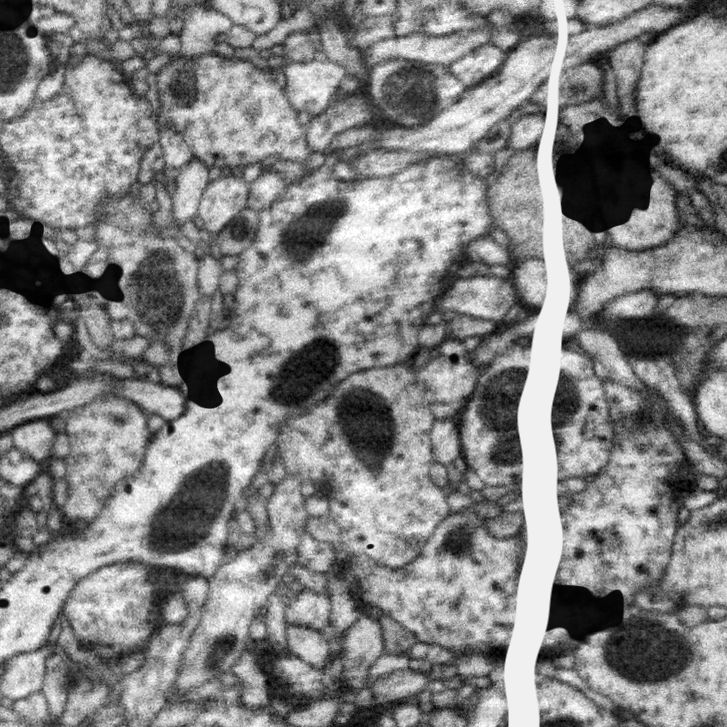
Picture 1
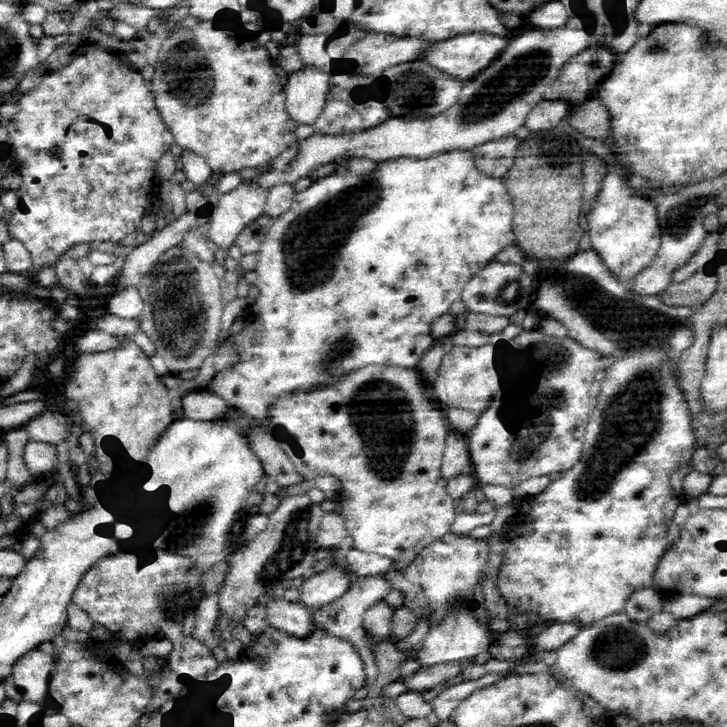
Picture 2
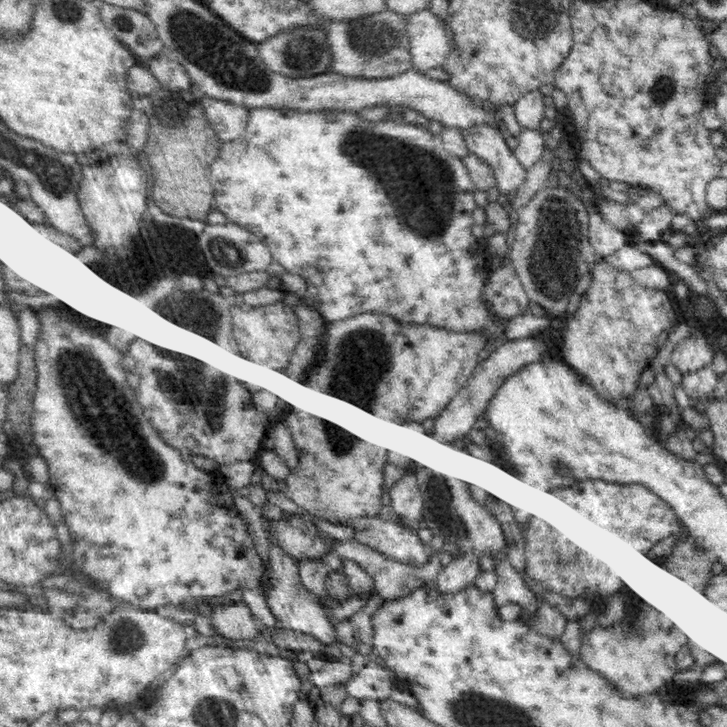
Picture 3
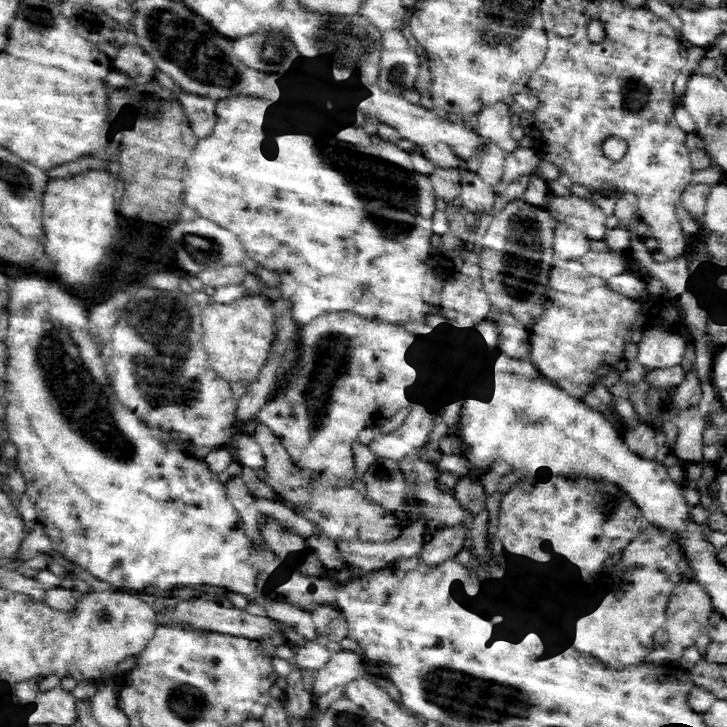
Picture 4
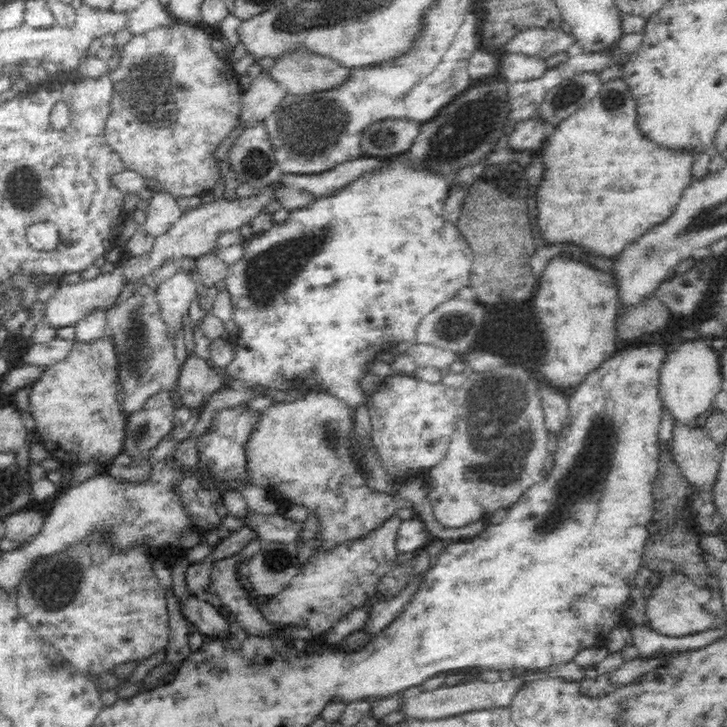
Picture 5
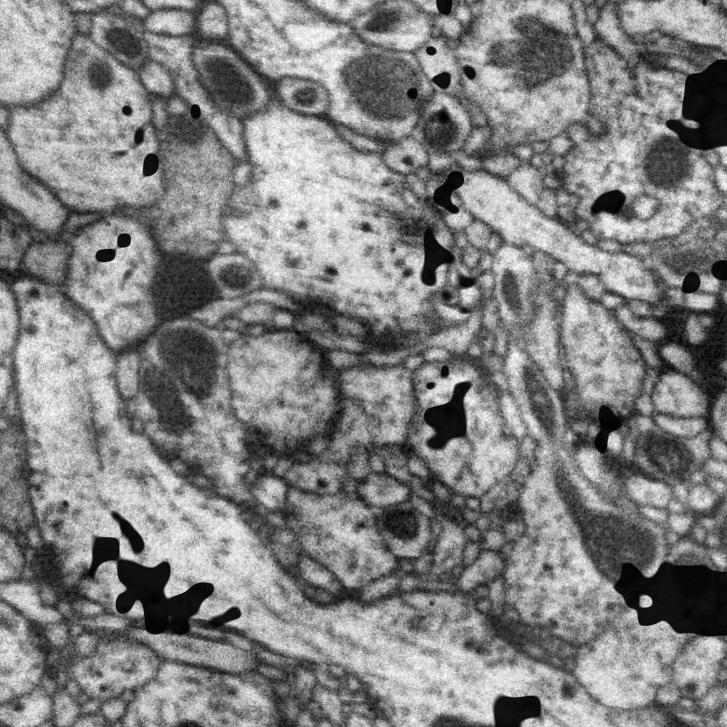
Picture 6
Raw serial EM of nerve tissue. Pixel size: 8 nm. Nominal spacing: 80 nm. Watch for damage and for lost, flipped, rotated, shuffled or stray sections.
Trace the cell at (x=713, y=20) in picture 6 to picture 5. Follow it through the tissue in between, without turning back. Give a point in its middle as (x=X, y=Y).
(x=63, y=46)

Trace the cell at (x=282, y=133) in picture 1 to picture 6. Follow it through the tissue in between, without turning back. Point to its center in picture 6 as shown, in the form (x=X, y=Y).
(x=520, y=63)

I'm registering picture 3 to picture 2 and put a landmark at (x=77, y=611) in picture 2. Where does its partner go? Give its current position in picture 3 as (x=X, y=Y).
(x=674, y=542)

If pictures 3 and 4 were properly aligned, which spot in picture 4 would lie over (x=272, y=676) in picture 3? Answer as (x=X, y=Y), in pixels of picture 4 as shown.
(x=243, y=665)

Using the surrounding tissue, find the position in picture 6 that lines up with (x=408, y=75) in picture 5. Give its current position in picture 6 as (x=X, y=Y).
(x=285, y=33)

